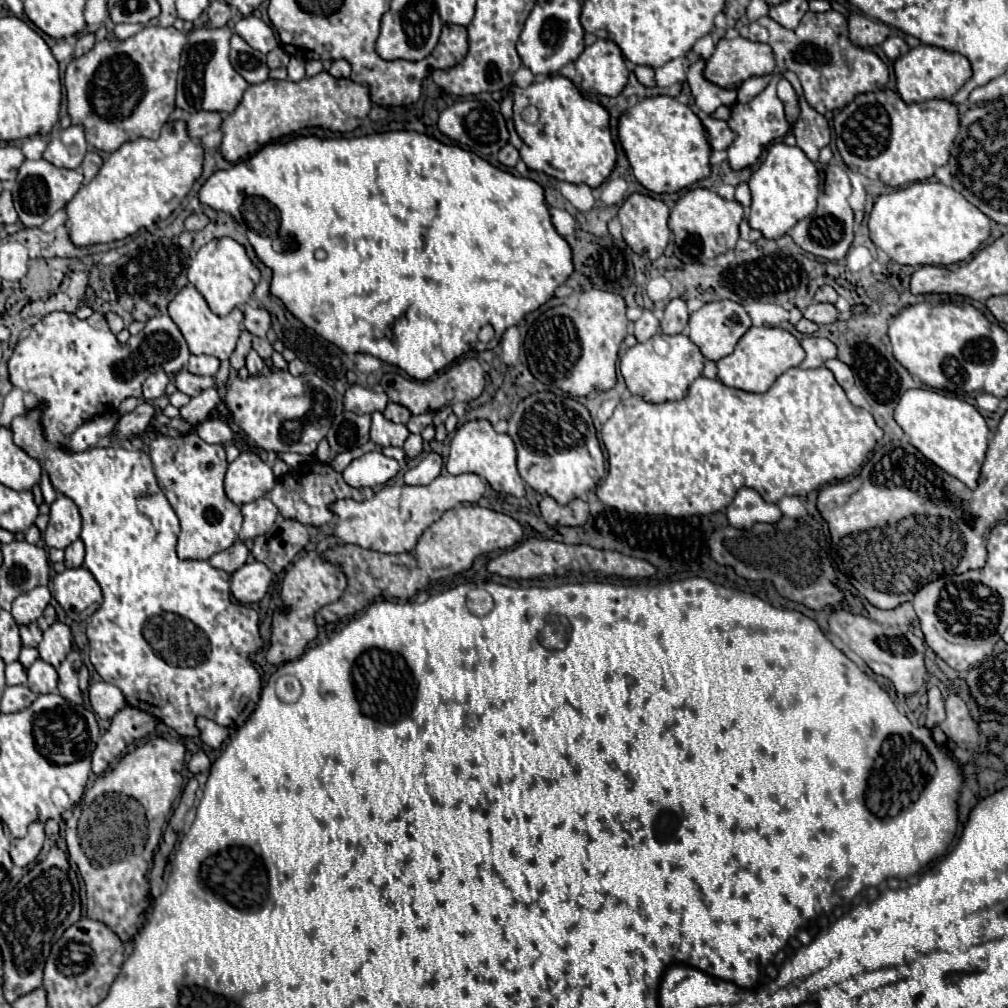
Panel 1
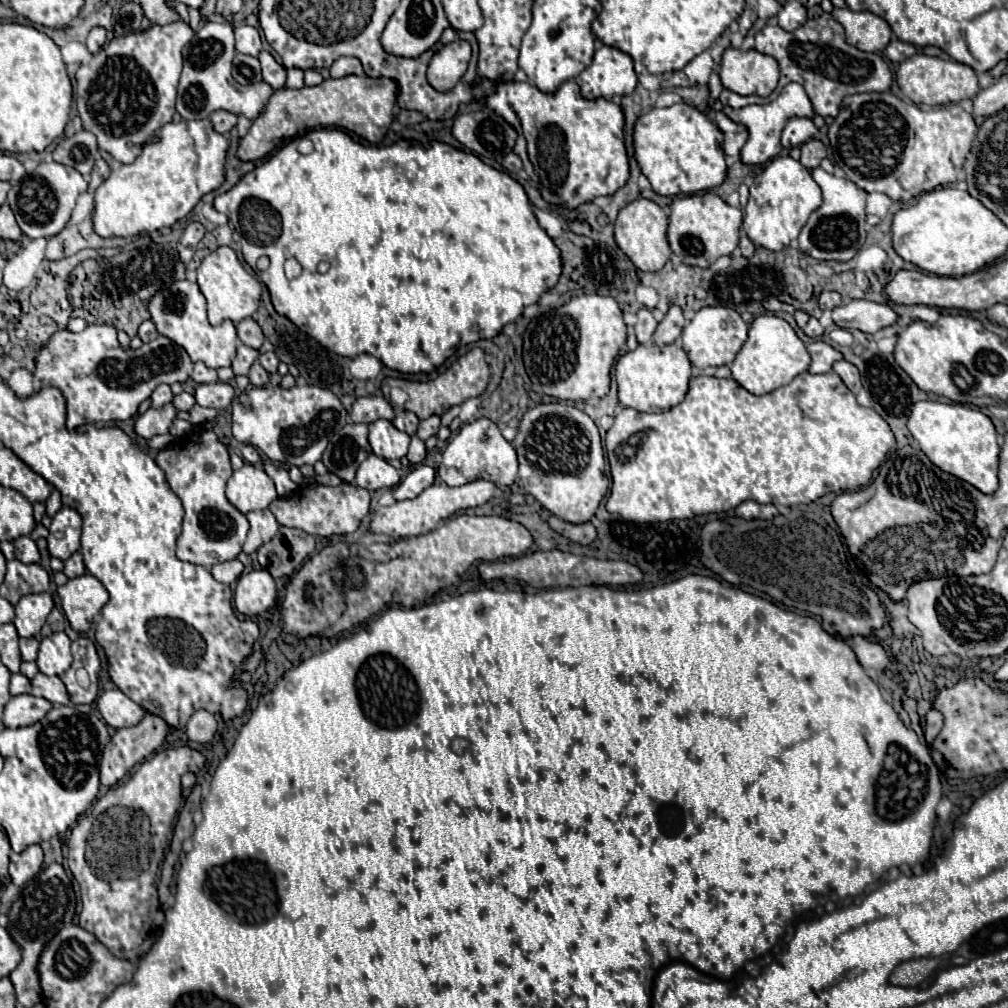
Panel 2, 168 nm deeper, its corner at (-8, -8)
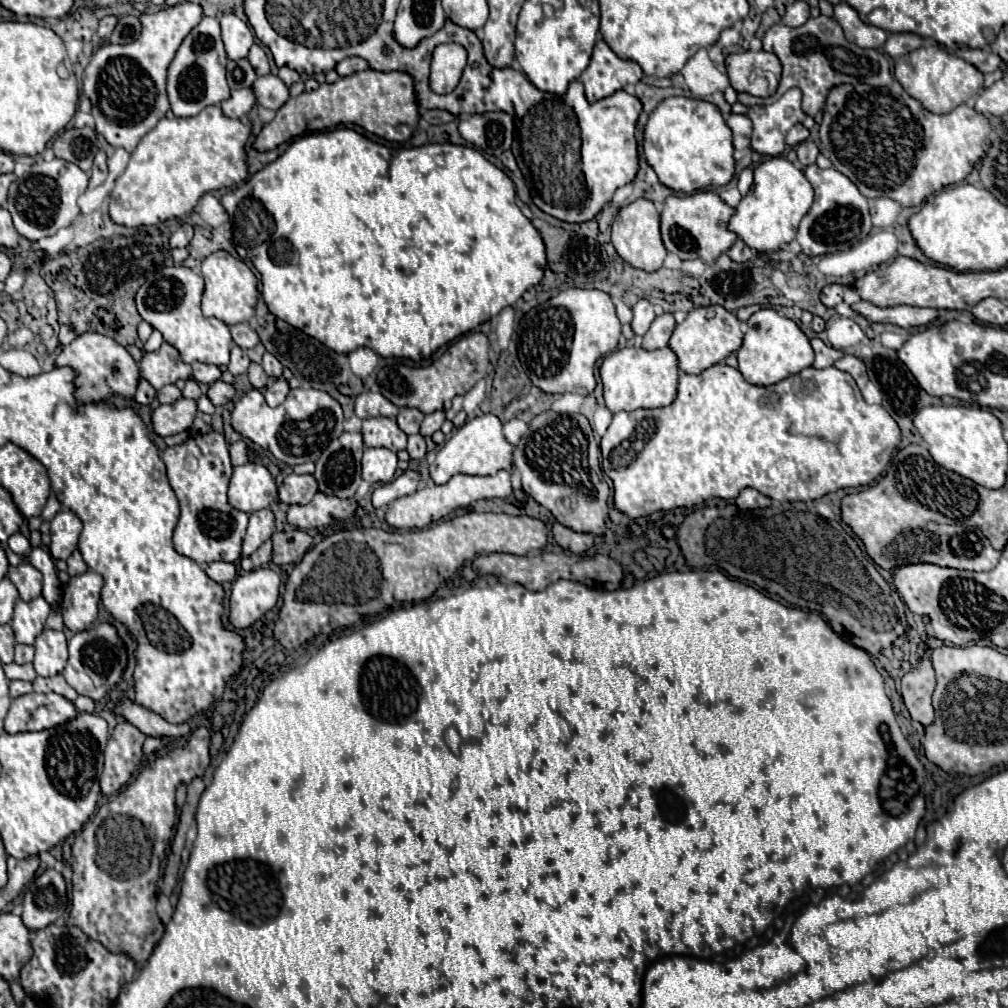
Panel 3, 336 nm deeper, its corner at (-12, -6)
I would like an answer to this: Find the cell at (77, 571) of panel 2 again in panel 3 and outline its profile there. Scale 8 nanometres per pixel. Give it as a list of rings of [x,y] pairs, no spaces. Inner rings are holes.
[[[76,549],[70,557],[68,557],[68,575],[82,575],[82,573],[86,573],[86,563],[84,563],[84,559],[82,559],[82,555],[80,555],[80,551]]]

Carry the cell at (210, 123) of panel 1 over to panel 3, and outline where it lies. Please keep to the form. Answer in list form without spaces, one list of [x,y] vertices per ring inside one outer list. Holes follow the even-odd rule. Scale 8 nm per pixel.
[[[252,87],[248,89],[236,89],[230,93],[230,99],[222,101],[222,111],[228,115],[228,117],[234,117],[234,119],[242,119],[250,113],[250,109],[256,105],[256,97],[254,97],[254,91]]]

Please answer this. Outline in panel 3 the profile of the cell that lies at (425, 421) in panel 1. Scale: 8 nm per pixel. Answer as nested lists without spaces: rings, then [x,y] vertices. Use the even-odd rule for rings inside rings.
[[[434,411],[434,413],[426,415],[424,421],[422,421],[422,427],[420,427],[420,435],[424,435],[424,437],[432,435],[434,431],[440,429],[440,425],[444,423],[444,419],[446,419],[444,417],[444,411]]]

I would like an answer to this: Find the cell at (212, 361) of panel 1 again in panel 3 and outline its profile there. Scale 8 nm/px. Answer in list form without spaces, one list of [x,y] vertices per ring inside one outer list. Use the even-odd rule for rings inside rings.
[[[192,363],[192,377],[198,383],[206,383],[212,385],[214,381],[220,379],[220,369],[216,365],[206,365],[206,363]]]

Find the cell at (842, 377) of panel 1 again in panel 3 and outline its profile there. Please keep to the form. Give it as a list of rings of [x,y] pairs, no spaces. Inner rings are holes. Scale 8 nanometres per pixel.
[[[844,355],[842,359],[838,359],[838,363],[834,363],[834,367],[836,369],[840,369],[840,371],[846,371],[846,373],[850,373],[852,377],[854,377],[854,381],[856,381],[856,385],[862,389],[866,383],[868,383],[868,375],[866,375],[866,365],[858,359],[858,357],[854,357],[854,355]]]

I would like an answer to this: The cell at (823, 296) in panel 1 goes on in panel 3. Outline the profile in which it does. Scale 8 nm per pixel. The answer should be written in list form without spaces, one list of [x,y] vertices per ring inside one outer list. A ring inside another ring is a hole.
[[[832,283],[832,285],[826,285],[820,293],[820,301],[826,305],[826,307],[836,307],[840,301],[842,301],[842,285],[838,283]]]

